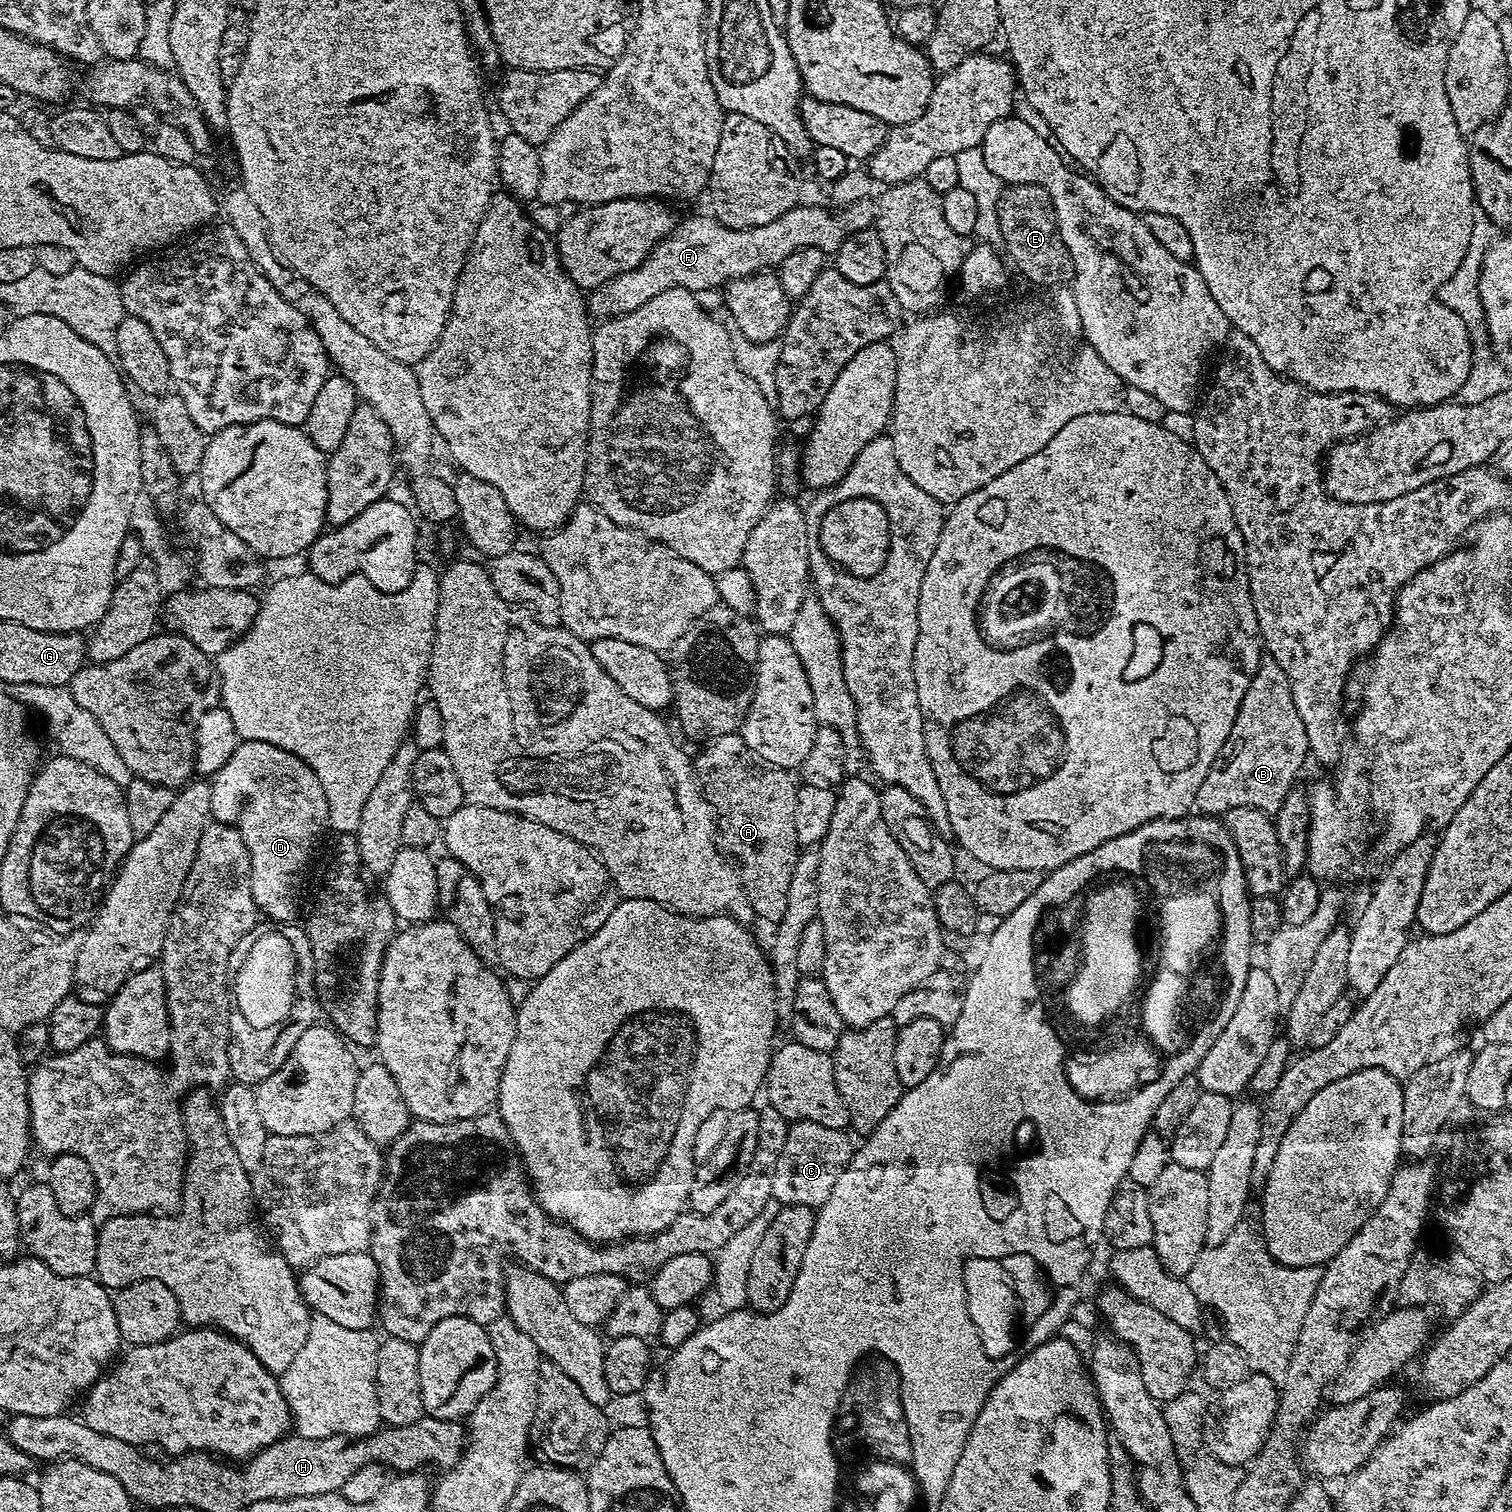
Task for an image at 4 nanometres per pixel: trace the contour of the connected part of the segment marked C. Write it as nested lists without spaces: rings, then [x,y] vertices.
[[[797,1120],[786,1134],[786,1146],[778,1154],[778,1162],[774,1166],[774,1186],[772,1196],[780,1205],[806,1206],[819,1210],[830,1198],[830,1190],[834,1190],[834,1182],[846,1170],[852,1160],[854,1151],[853,1137],[843,1128],[818,1126],[818,1122]]]

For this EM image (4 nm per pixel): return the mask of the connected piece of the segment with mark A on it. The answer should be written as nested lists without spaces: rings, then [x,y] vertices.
[[[739,731],[707,741],[701,748],[704,749],[694,756],[694,771],[714,813],[718,847],[738,869],[753,913],[774,926],[786,914],[790,878],[802,851],[794,831],[797,781],[792,781],[785,769],[757,758]]]

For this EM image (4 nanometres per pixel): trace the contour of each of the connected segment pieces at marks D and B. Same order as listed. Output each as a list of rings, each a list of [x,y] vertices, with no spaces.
[[[241,740],[234,754],[230,754],[230,762],[216,768],[214,774],[216,777],[210,780],[211,819],[217,824],[231,824],[242,834],[242,842],[246,842],[246,850],[250,854],[250,890],[254,894],[257,909],[272,920],[295,921],[300,875],[312,856],[316,839],[328,828],[328,803],[326,794],[322,794],[318,774],[314,774],[307,762],[293,752],[257,740]]]
[[[1261,655],[1260,665],[1256,667],[1256,673],[1250,678],[1250,686],[1246,686],[1246,694],[1238,706],[1234,726],[1230,726],[1230,734],[1222,750],[1218,750],[1206,778],[1202,778],[1202,786],[1198,786],[1195,811],[1213,818],[1220,818],[1229,812],[1245,808],[1275,814],[1299,781],[1296,779],[1304,768],[1304,759],[1307,761],[1309,756],[1306,726],[1302,726],[1298,706],[1294,706],[1294,694],[1290,694],[1290,682],[1286,678],[1286,670],[1282,670],[1282,666],[1278,666],[1278,662],[1274,662],[1272,656]]]

